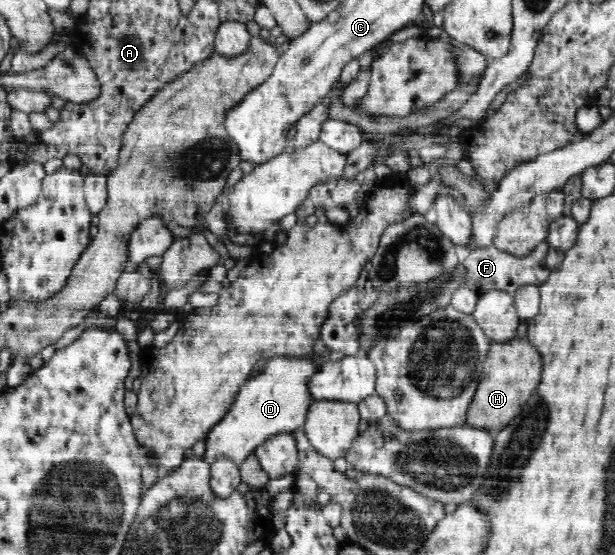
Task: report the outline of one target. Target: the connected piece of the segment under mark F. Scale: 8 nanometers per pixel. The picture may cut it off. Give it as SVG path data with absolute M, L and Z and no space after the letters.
M547 240L540 242L531 254L525 257L515 257L513 254L499 250L494 244L486 247L475 247L469 250L467 258L463 260L465 276L464 285L478 294L487 290L503 290L514 295L516 290L523 285L542 285L550 275L550 268L546 266Z

